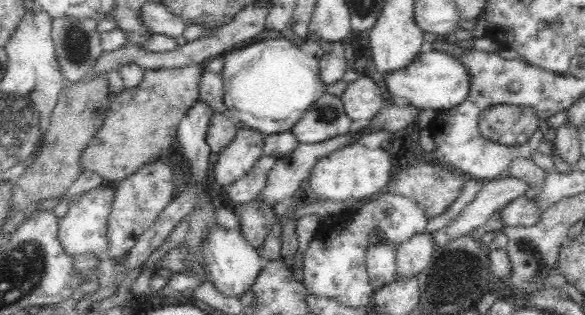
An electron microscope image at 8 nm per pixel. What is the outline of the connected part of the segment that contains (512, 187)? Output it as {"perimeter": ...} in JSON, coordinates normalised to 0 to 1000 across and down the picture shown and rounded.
{"perimeter":[[[879,562],[829,571],[822,587],[822,603],[785,683],[740,740],[745,781],[757,781],[764,762],[774,762],[785,746],[800,746],[815,717],[826,714],[850,663],[865,654],[877,629],[891,622],[894,606],[904,603],[897,581]]]}

